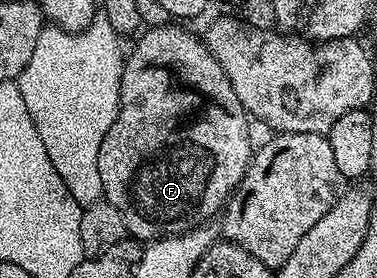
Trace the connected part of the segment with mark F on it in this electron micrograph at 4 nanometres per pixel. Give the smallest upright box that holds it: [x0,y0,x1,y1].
[97,22,253,242]

